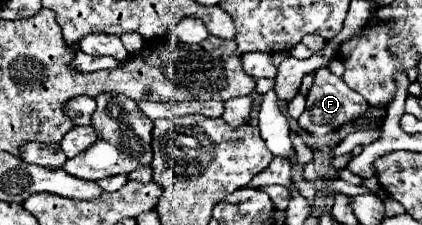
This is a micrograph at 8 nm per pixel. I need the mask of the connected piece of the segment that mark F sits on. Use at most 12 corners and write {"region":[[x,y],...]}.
{"region":[[327,67],[313,73],[297,121],[327,135],[361,119],[365,101]]}

